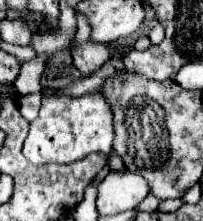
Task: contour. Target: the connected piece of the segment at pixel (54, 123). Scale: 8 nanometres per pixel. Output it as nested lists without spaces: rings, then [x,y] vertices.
[[[89,93],[83,97],[51,95],[43,97],[39,117],[31,123],[29,135],[23,145],[23,155],[33,165],[59,163],[67,165],[85,159],[91,153],[111,153],[113,143],[113,117],[109,117],[109,105],[101,93]]]

